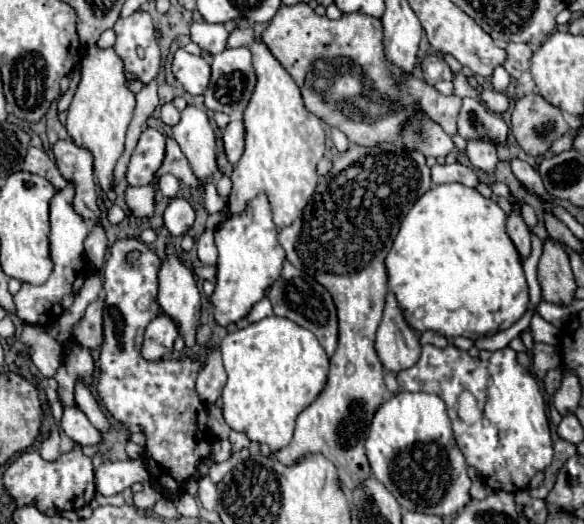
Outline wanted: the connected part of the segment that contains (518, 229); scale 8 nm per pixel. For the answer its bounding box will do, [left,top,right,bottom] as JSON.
[506,214,530,262]

